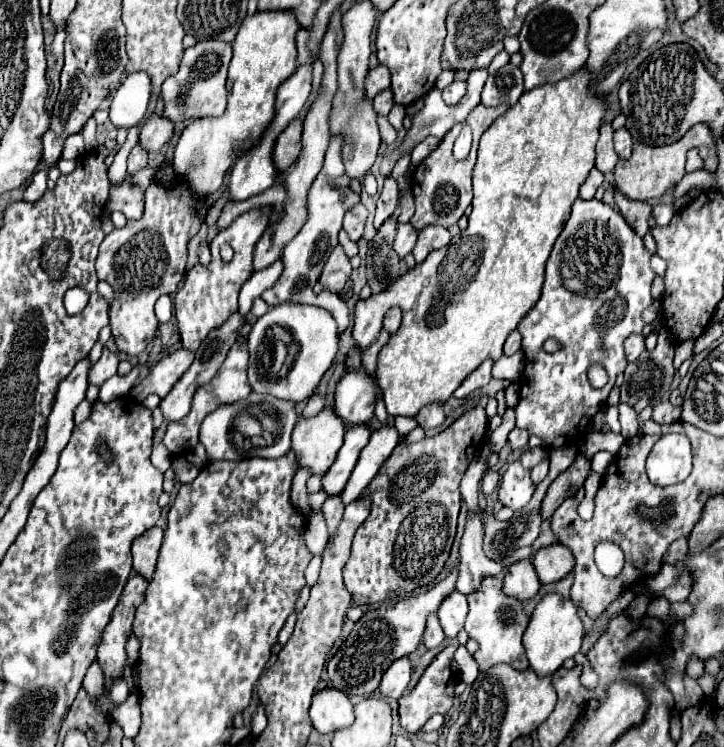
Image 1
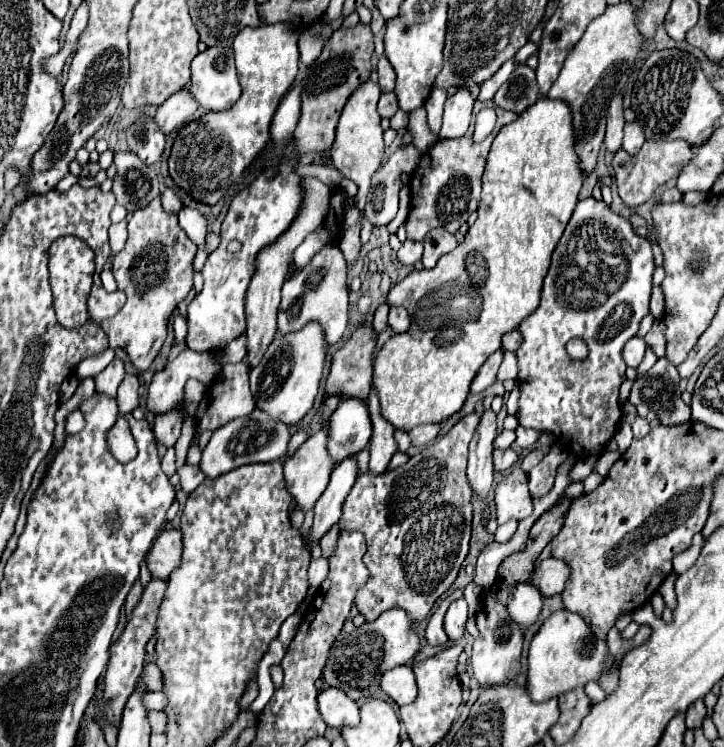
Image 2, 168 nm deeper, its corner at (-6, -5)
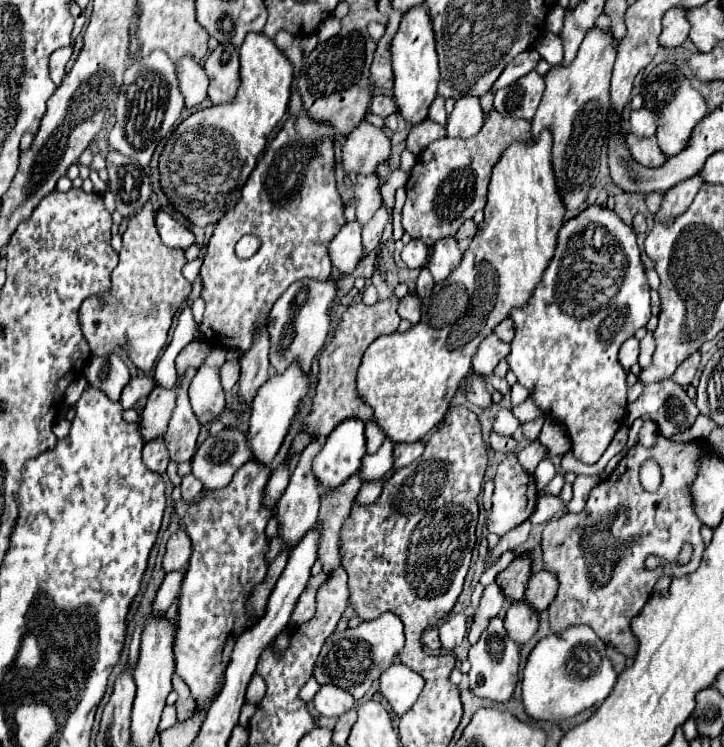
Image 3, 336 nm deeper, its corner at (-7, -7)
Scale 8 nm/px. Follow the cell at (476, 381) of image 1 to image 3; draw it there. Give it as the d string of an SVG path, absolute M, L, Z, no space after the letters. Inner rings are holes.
M495 333L485 337L473 357L473 373L487 379L493 373L493 369L497 367L497 363L509 355L509 351L511 351L511 345L497 339Z

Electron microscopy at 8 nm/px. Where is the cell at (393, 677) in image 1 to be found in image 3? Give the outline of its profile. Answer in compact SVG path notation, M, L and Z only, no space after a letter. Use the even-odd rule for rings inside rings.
M395 661L395 665L383 671L379 677L379 693L387 699L397 715L403 715L417 701L421 689L421 675L399 661Z

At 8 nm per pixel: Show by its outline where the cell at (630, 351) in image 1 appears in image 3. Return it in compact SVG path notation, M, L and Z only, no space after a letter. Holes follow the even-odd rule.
M629 337L619 349L619 363L623 365L625 371L629 371L631 365L637 363L637 355L639 355L639 341L635 337Z

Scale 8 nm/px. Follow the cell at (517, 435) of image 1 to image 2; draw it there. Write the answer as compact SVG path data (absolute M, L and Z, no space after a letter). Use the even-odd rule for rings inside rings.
M516 427L516 441L514 441L514 445L516 447L520 447L520 449L530 449L530 447L534 447L536 445L536 441L538 441L538 431L534 431L534 429L524 429L524 427Z

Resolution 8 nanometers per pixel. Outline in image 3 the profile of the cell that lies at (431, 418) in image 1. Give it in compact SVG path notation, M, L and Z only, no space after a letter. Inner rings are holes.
M417 441L417 443L397 443L393 447L393 471L413 463L423 453L423 449L425 449L425 445L421 441Z

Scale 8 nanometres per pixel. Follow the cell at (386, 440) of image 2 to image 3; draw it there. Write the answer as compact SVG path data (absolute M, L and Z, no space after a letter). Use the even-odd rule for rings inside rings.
M369 421L369 423L365 425L365 441L367 441L367 453L375 453L375 451L381 447L383 439L385 439L385 435L383 435L383 431L377 427L377 423L375 423L375 421Z

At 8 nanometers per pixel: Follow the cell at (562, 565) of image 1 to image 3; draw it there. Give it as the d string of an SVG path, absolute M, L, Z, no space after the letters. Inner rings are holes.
M539 571L531 575L525 589L525 603L529 603L537 613L545 611L557 593L557 577L549 571Z

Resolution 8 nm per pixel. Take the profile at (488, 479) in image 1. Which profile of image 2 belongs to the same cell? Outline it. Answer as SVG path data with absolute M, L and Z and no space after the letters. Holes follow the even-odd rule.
M512 447L506 449L506 451L496 451L494 453L494 471L496 473L506 473L516 463L518 463L518 455L516 455L516 451Z

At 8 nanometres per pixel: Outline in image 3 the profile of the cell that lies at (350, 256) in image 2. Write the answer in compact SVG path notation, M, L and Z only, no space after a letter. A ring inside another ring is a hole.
M357 175L355 183L355 205L357 205L357 221L365 225L381 207L383 195L381 195L381 183L377 183L377 175Z

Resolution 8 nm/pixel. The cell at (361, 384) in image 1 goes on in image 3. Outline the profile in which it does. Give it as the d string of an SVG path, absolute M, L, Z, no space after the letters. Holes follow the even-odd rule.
M345 419L327 437L323 449L313 459L313 475L317 481L335 489L349 475L355 475L365 455L365 425L359 419Z

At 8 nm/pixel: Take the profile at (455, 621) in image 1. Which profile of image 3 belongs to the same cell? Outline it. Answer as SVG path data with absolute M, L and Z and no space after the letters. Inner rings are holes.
M449 615L449 619L439 627L439 635L441 635L441 649L451 653L467 637L467 617Z

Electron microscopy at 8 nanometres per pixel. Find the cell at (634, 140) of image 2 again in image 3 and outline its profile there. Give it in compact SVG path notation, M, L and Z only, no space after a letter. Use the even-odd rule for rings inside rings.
M647 107L631 111L629 121L631 121L631 133L639 137L651 137L657 133L657 127L659 127L659 115Z

